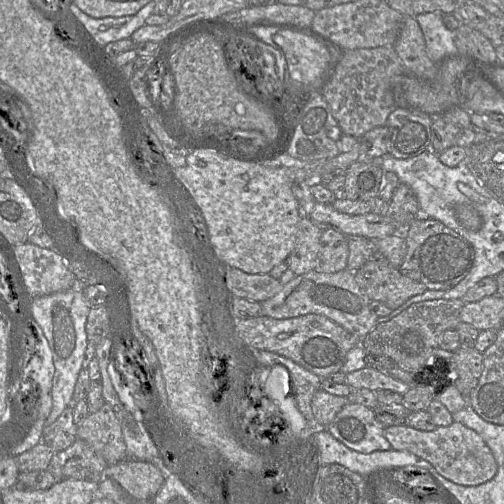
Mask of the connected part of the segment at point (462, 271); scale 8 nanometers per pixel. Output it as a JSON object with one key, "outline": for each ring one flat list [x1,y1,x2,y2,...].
{"outline":[[420,215,400,234,406,241,406,256,400,270,410,279,424,284,427,289,452,289,470,272,474,262,473,246,440,221]]}

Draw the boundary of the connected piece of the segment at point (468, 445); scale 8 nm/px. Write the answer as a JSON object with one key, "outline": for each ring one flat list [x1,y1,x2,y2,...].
{"outline":[[462,423,422,431,405,424,385,427,384,435,394,450,408,451,428,461,436,471,449,481,463,486,477,486,490,481,498,465,491,449,474,430]]}

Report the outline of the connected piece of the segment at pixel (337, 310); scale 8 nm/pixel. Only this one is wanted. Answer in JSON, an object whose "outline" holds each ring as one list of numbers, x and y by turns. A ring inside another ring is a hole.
{"outline":[[314,270,296,275,273,297,260,302,264,316,287,319,306,314,319,314,342,326,361,340,378,324,379,317,370,309,371,300,361,290,350,270,322,273]]}

